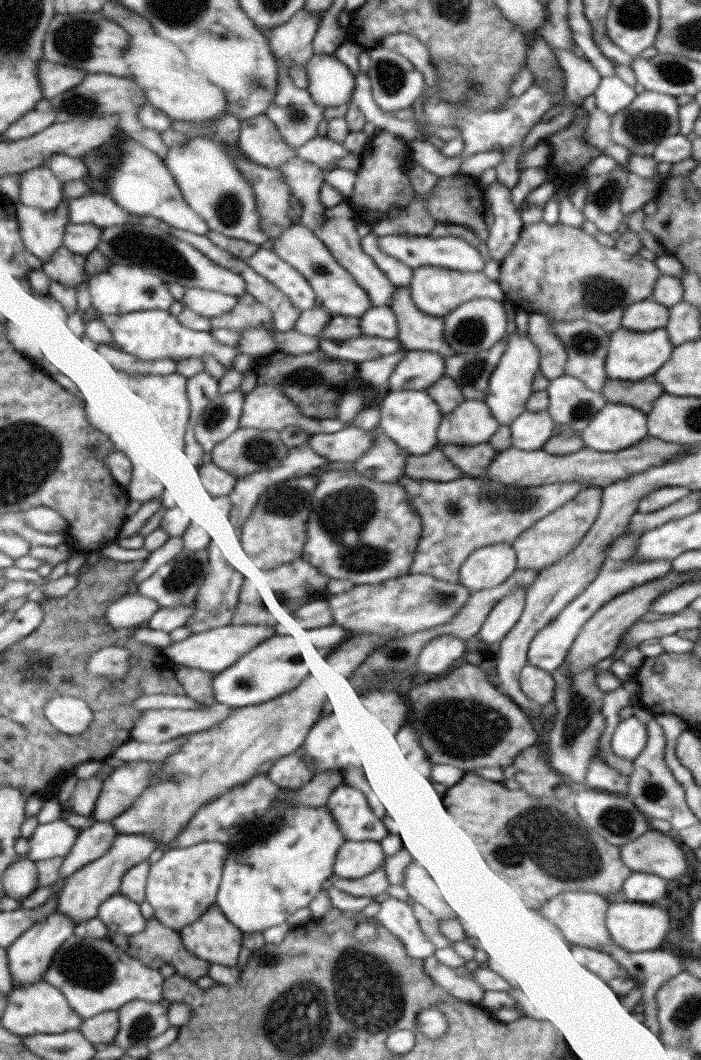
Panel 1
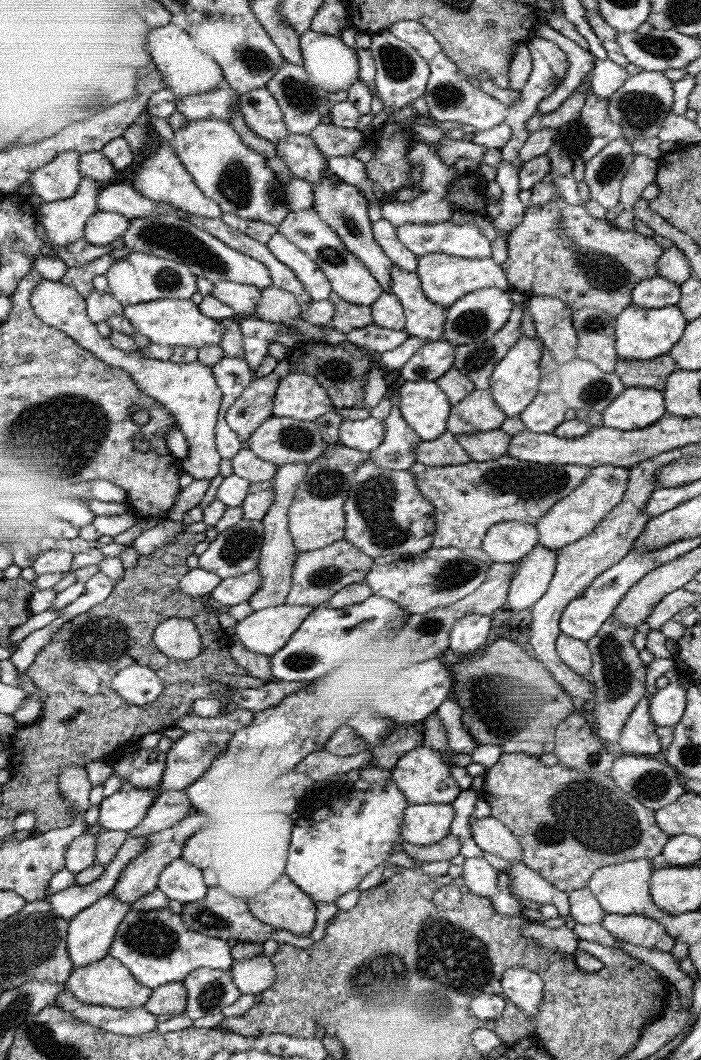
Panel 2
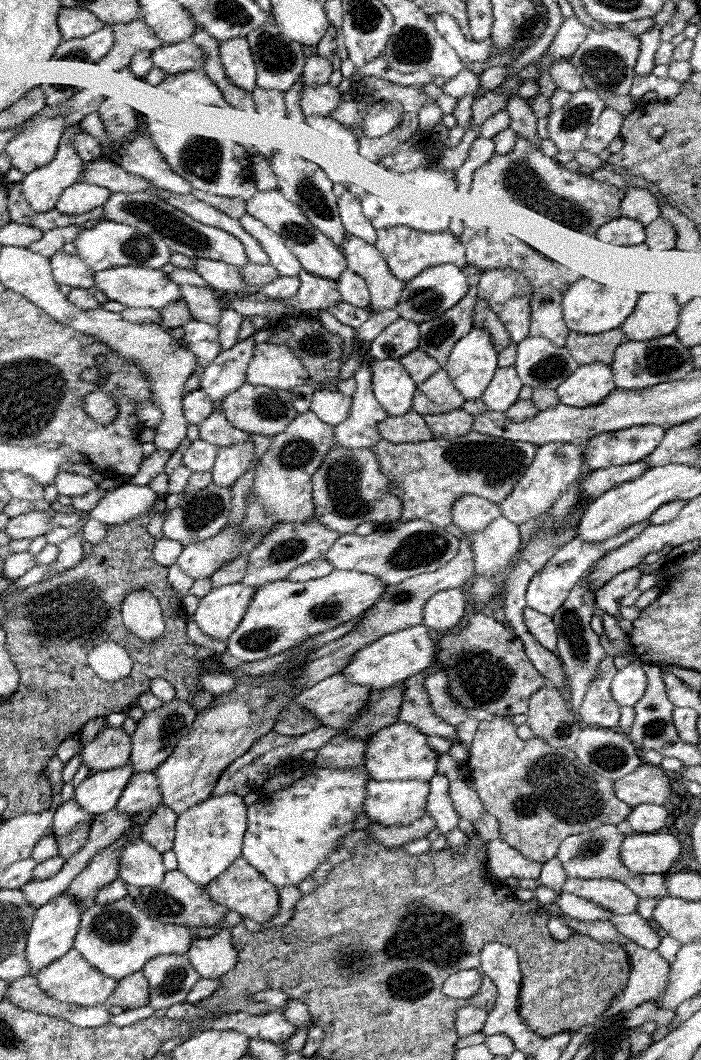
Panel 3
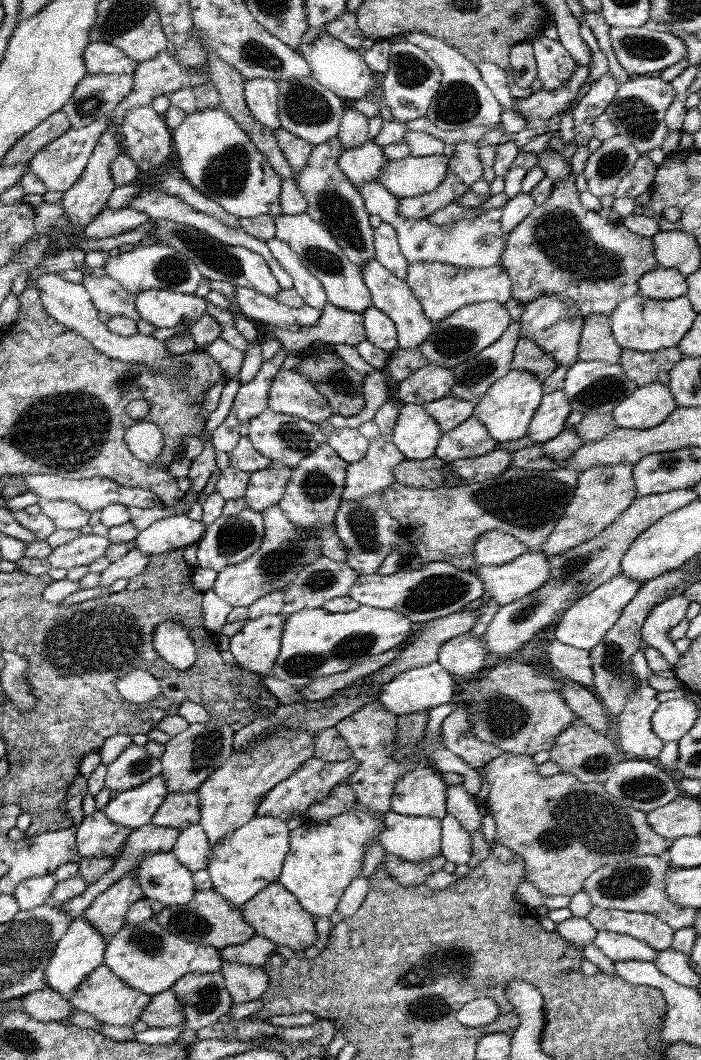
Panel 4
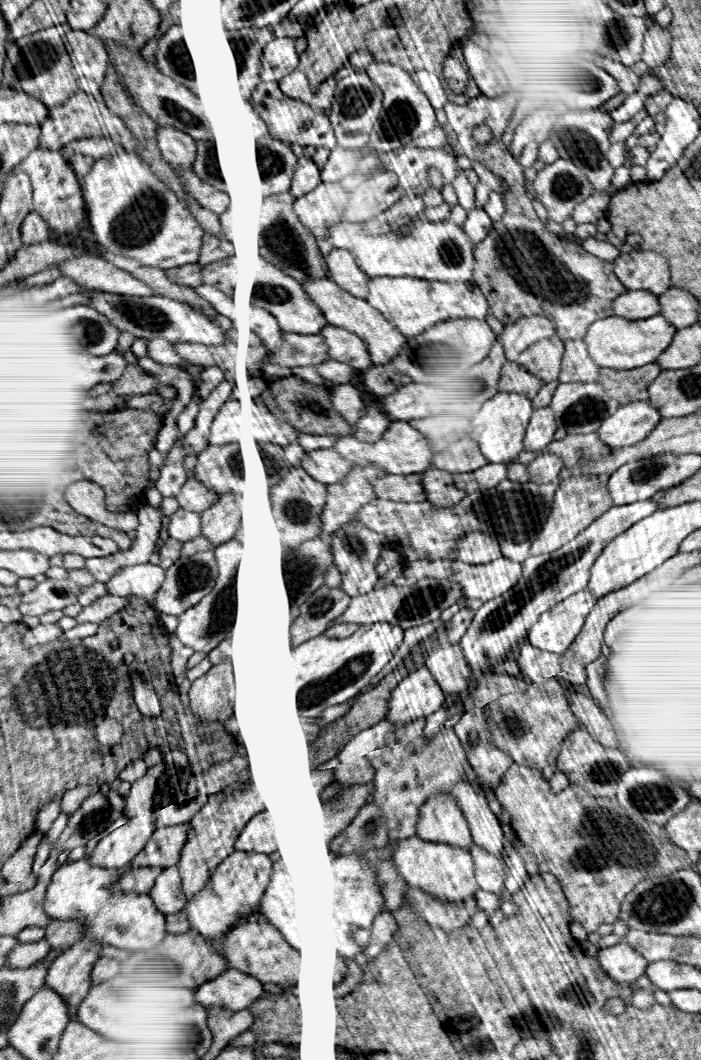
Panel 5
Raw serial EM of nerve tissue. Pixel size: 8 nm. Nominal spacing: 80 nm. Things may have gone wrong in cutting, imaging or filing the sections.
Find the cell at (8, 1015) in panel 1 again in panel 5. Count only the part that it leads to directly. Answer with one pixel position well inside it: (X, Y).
(85, 1051)

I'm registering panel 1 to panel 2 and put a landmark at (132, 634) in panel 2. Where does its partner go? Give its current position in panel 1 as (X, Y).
(62, 664)

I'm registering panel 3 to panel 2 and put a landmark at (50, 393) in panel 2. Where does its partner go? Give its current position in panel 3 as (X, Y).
(9, 355)

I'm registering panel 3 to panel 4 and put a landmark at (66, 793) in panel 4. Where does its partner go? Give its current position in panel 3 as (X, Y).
(42, 775)

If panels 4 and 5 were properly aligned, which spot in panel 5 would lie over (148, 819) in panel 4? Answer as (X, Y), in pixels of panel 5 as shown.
(125, 864)

